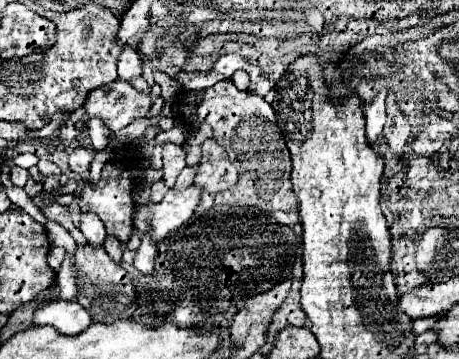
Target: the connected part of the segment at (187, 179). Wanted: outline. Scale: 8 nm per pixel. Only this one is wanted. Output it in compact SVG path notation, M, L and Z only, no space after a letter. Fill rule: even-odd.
M194 165L194 167L186 167L186 169L180 173L180 177L178 177L174 189L186 189L186 187L190 187L190 185L194 183L196 173L198 173L198 165Z

